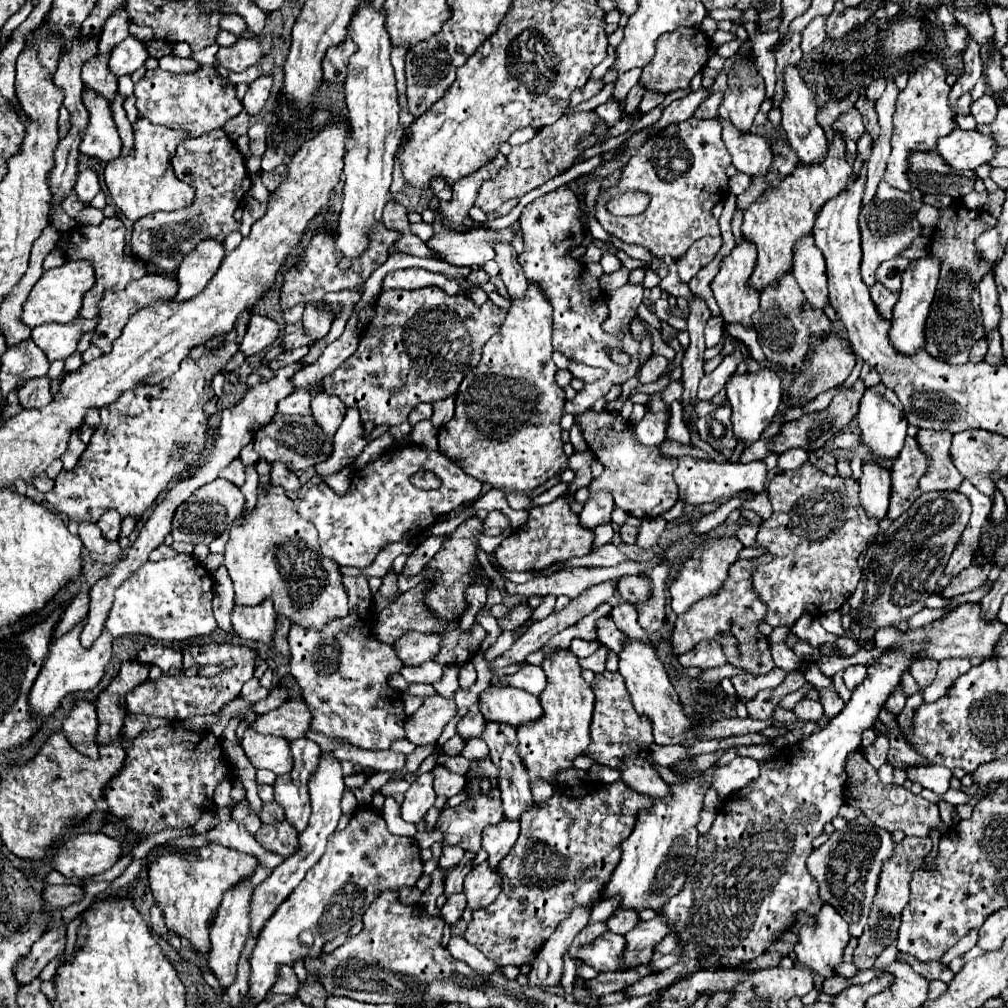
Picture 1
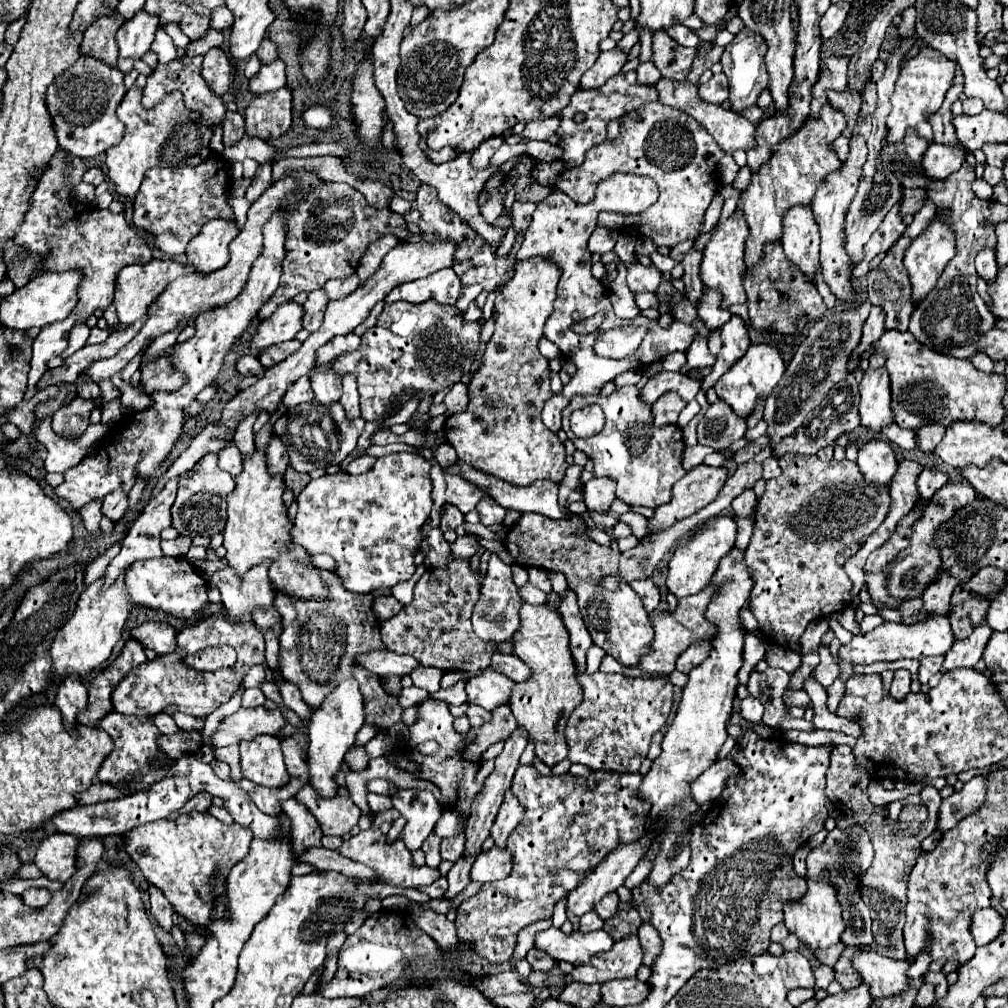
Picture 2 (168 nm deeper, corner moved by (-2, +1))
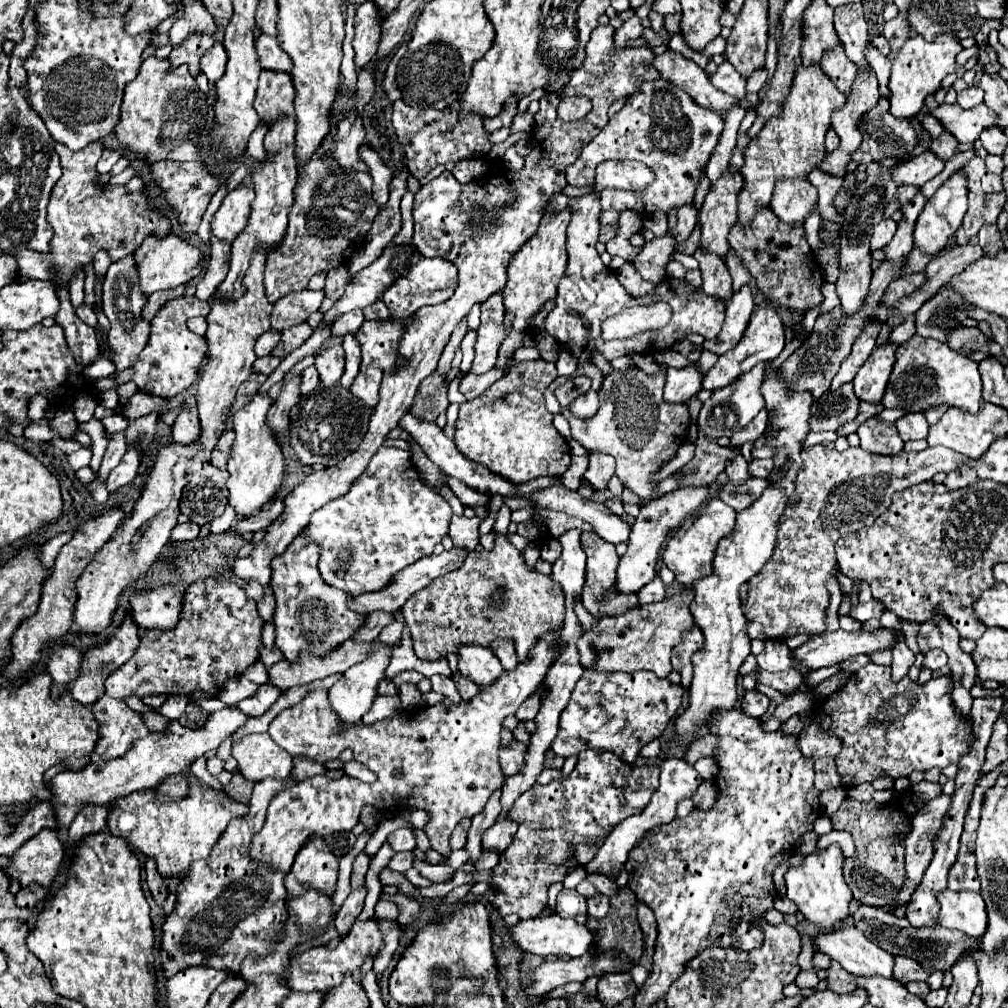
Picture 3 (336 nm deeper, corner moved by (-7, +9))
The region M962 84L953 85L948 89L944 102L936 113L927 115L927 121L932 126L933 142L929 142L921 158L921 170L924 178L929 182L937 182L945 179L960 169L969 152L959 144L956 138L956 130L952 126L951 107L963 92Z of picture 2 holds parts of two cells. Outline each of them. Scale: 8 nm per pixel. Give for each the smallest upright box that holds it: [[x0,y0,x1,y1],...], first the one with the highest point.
[[927,84,964,148],[921,142,968,182]]

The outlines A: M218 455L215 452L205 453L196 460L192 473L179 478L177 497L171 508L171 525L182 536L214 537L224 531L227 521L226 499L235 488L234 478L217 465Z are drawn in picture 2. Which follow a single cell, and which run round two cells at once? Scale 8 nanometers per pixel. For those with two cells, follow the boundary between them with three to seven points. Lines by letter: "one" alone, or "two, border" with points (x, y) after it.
A: one

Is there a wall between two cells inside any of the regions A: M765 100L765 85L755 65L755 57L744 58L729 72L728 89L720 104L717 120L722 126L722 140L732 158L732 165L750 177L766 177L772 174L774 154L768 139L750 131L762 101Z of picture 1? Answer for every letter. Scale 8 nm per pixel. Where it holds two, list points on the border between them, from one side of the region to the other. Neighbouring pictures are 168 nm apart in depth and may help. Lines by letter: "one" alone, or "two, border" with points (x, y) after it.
A: two, border (719, 116), (728, 120), (740, 131), (744, 133), (749, 131)

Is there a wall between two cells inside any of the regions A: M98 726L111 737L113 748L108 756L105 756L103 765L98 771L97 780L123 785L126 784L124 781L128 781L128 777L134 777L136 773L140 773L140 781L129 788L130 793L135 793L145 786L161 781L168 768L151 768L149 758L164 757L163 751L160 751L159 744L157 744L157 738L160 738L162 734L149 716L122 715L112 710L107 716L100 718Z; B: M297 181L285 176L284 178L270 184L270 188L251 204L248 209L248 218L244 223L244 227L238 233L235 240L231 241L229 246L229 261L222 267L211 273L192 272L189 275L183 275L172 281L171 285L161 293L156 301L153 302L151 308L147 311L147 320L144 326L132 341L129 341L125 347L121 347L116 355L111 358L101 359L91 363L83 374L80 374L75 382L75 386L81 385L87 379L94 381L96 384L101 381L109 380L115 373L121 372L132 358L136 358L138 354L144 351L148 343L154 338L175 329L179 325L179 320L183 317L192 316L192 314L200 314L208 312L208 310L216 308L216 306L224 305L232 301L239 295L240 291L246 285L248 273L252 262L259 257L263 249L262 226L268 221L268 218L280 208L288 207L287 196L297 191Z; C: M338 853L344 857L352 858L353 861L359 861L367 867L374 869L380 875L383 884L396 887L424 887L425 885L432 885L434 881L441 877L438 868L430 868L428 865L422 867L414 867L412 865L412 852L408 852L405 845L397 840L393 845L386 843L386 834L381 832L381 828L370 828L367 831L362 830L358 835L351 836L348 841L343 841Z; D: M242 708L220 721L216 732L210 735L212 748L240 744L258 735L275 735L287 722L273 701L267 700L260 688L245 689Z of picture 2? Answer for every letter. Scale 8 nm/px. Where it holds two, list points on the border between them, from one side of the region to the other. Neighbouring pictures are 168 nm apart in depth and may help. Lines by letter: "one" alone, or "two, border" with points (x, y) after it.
A: one
B: one
C: one
D: two, border (266, 699), (258, 706), (242, 708)

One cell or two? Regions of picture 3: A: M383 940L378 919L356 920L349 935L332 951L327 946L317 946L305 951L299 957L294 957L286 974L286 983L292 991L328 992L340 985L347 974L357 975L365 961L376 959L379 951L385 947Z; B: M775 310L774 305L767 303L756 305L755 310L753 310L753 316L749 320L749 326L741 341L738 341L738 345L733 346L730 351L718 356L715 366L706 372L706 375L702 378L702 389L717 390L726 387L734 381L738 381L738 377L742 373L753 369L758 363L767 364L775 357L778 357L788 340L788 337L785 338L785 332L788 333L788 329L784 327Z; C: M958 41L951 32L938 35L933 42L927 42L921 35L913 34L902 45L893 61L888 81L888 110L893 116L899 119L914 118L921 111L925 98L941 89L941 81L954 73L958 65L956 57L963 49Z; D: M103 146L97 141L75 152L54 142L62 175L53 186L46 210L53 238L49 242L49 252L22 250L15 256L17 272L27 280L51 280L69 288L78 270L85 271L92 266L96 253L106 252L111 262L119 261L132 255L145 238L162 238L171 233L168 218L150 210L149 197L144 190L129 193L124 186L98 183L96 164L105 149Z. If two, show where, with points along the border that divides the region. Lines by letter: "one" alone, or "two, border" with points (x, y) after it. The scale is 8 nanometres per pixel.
A: one
B: one
C: one
D: one

